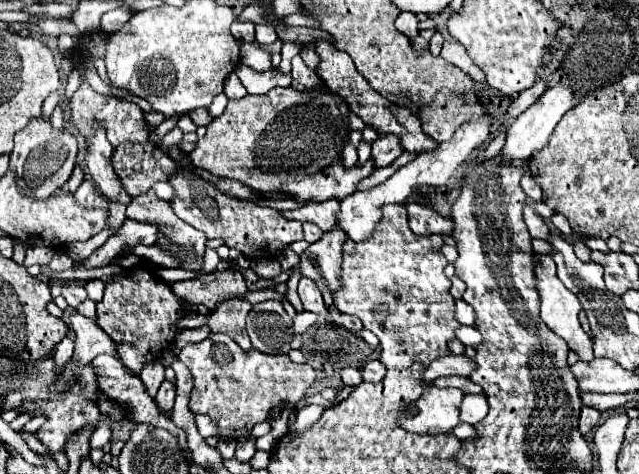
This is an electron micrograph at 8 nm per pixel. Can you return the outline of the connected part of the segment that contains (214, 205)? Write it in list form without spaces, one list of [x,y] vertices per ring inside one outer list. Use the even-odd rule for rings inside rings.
[[[184,151],[182,155],[184,161],[176,161],[176,175],[172,175],[170,179],[170,185],[174,187],[174,197],[170,199],[170,207],[180,219],[204,231],[208,239],[224,239],[228,247],[236,247],[248,259],[272,257],[280,249],[302,239],[302,223],[284,219],[276,209],[268,209],[250,201],[236,199],[234,195],[216,189],[212,183],[210,187],[192,187],[190,183],[200,179],[200,175],[196,167],[190,165],[190,157]]]

